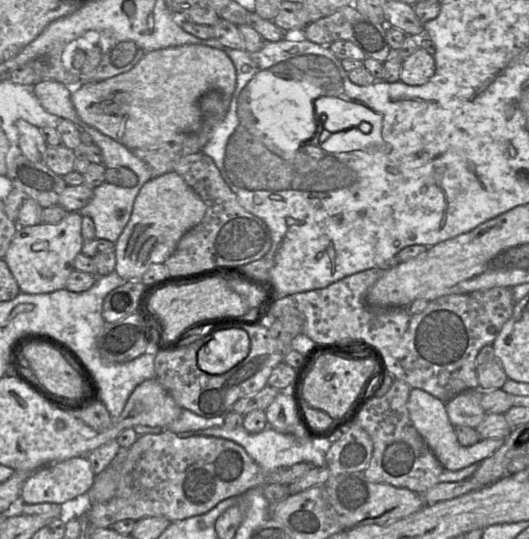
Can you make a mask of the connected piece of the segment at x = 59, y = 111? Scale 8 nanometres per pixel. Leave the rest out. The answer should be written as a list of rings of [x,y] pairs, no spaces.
[[[45,80],[33,85],[34,93],[43,108],[83,128],[83,123],[78,121],[79,116],[71,100],[73,88],[54,80]]]

